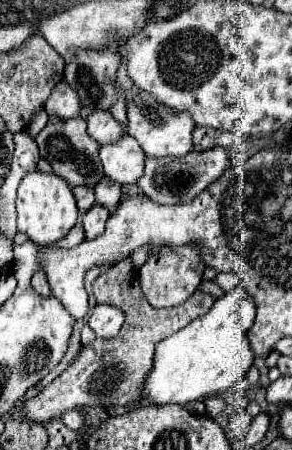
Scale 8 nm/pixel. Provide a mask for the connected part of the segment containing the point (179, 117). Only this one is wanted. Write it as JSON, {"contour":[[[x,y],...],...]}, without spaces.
{"contour":[[[140,93],[136,103],[128,105],[128,135],[134,137],[146,157],[182,157],[192,151],[194,121],[184,111],[174,111],[156,103],[148,93]]]}

